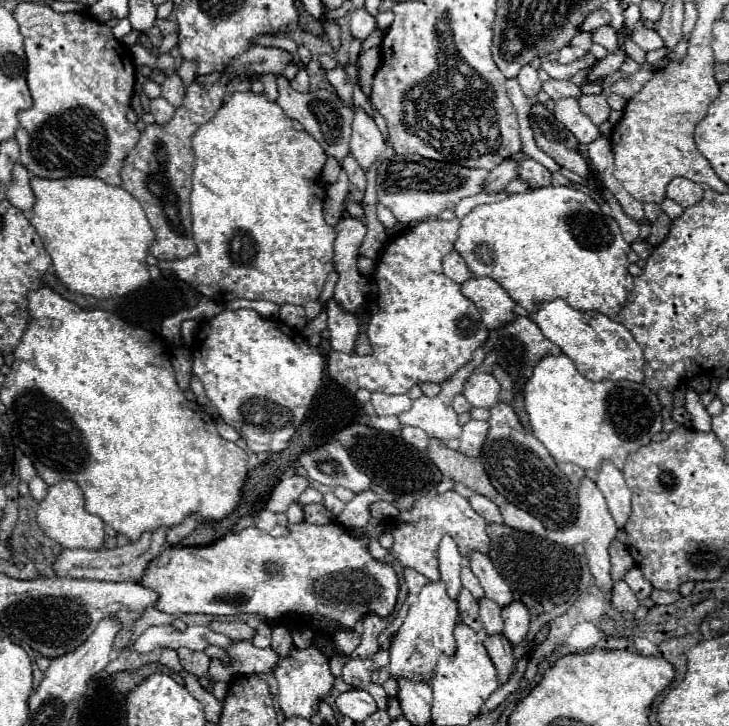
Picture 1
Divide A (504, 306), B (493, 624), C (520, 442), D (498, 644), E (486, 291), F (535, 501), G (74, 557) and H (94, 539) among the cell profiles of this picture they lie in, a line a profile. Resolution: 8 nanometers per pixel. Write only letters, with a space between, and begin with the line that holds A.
A E
B
C F
D
G
H

